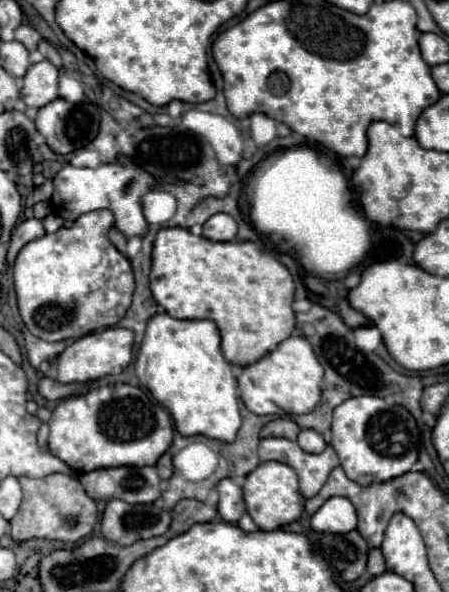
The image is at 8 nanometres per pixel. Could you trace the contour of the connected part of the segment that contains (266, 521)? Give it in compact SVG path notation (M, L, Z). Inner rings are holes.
M277 461L261 463L255 471L251 471L247 475L243 493L245 493L247 513L253 517L253 521L257 523L257 527L261 531L279 529L279 527L289 525L289 523L297 521L301 517L303 499L301 499L301 493L299 493L297 473L285 463L277 463Z

